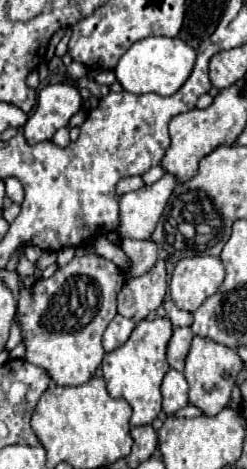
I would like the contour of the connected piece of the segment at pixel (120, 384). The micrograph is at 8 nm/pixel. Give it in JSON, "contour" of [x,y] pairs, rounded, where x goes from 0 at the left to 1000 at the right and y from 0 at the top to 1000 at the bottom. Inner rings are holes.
{"contour":[[[636,676],[619,684],[587,680],[571,689],[555,689],[555,697],[538,701],[530,719],[514,723],[506,736],[474,740],[449,753],[425,753],[409,787],[417,787],[417,808],[433,817],[433,838],[466,851],[506,851],[530,872],[538,872],[538,889],[530,889],[530,906],[603,906],[652,876],[656,842],[652,812],[668,804],[668,795],[684,791],[684,774],[668,765],[676,753],[676,731],[692,723],[700,710],[700,693],[676,676]]]}

